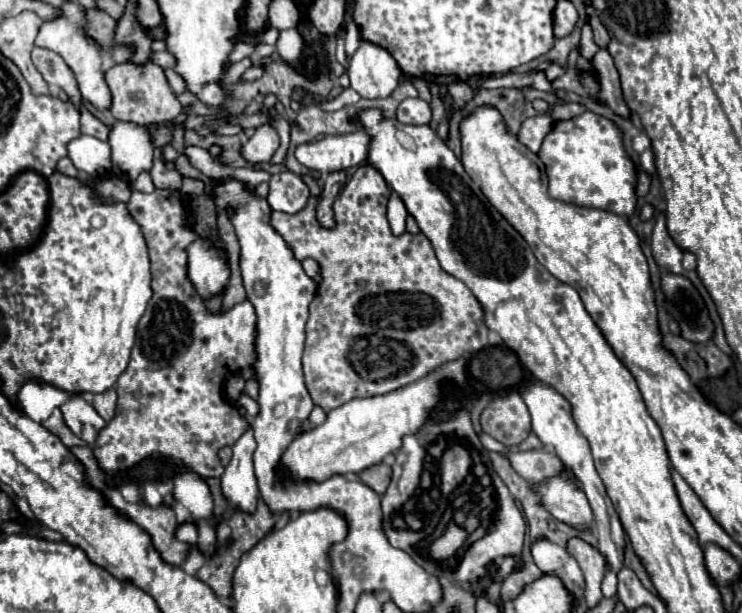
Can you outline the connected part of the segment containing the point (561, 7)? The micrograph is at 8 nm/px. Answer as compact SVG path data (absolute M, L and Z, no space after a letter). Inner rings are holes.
M558 1L554 9L554 37L566 37L572 33L574 25L578 21L578 13L570 1Z

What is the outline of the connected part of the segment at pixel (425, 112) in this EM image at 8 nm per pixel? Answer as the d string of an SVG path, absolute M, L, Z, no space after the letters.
M404 99L398 107L396 119L408 125L428 125L432 119L432 111L424 99Z

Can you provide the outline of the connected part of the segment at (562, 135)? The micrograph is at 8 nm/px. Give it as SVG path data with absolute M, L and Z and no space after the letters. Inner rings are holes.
M590 111L570 121L558 121L546 135L538 157L546 165L554 199L630 217L636 207L636 169L622 147L618 127Z

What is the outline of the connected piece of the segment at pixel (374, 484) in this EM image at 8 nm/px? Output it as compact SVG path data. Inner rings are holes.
M378 463L378 465L372 465L364 471L360 471L358 477L362 483L366 483L370 489L374 489L378 495L382 495L390 483L390 473L392 473L392 469L388 465Z

